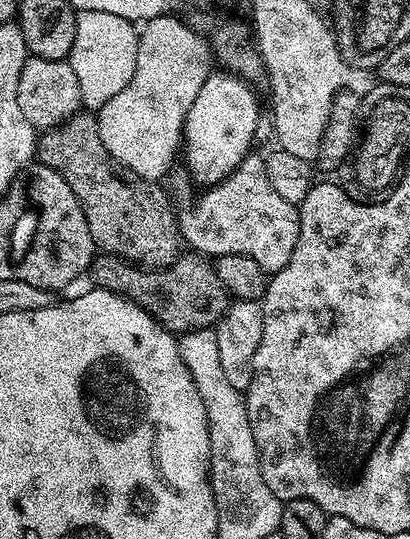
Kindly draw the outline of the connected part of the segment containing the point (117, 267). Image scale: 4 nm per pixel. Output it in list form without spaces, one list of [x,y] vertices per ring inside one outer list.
[[[99,252],[92,259],[88,270],[93,284],[104,291],[112,291],[117,297],[136,303],[136,307],[150,309],[152,303],[146,298],[146,289],[158,281],[158,309],[156,316],[169,333],[181,335],[197,329],[217,326],[218,320],[230,306],[231,296],[220,283],[213,264],[202,255],[179,255],[168,267],[163,269],[144,269],[140,265],[117,257],[114,253]]]

